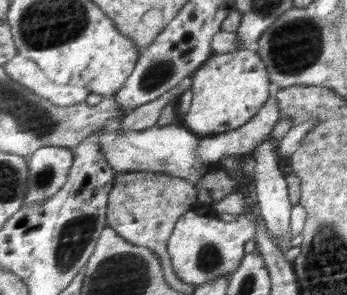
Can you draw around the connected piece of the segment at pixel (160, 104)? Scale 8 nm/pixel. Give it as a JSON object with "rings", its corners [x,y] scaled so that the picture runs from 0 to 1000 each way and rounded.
{"rings":[[[536,261],[522,285],[507,288],[490,312],[473,315],[473,322],[452,329],[450,339],[432,342],[392,363],[380,380],[357,386],[352,407],[340,410],[334,434],[352,451],[363,444],[418,444],[418,437],[438,434],[452,424],[455,400],[467,390],[467,376],[484,363],[490,339],[510,336],[513,325],[524,322],[524,312],[539,302],[550,302],[556,285],[556,261]]]}

